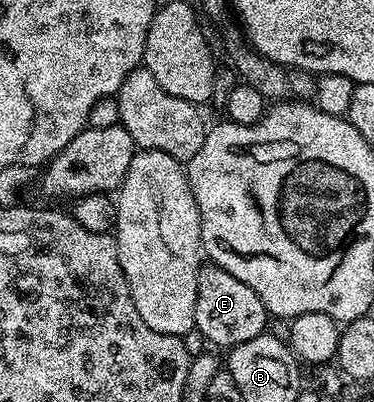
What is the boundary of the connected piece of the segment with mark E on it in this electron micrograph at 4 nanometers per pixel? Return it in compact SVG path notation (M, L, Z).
M203 265L197 277L197 299L195 313L196 332L200 332L211 343L222 349L230 349L245 341L253 341L253 337L264 334L268 330L269 316L261 297L245 285L245 281L237 281L233 273L225 273L225 269L214 265Z

